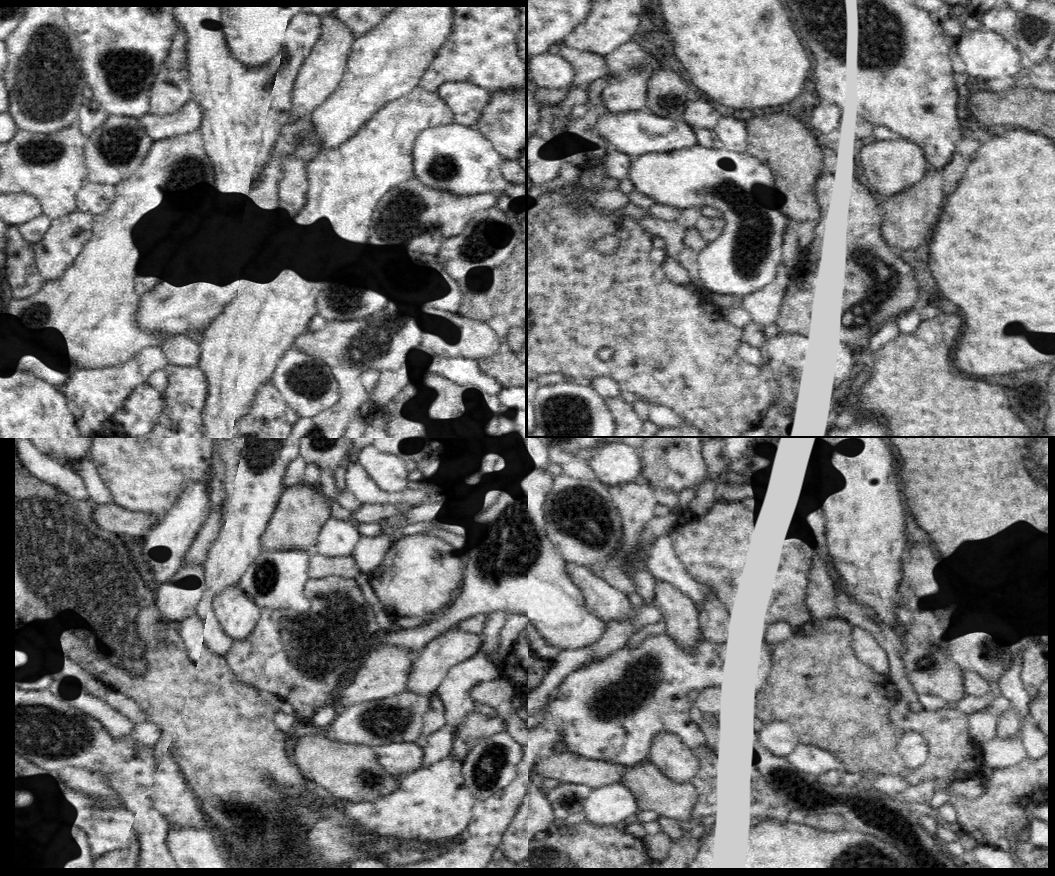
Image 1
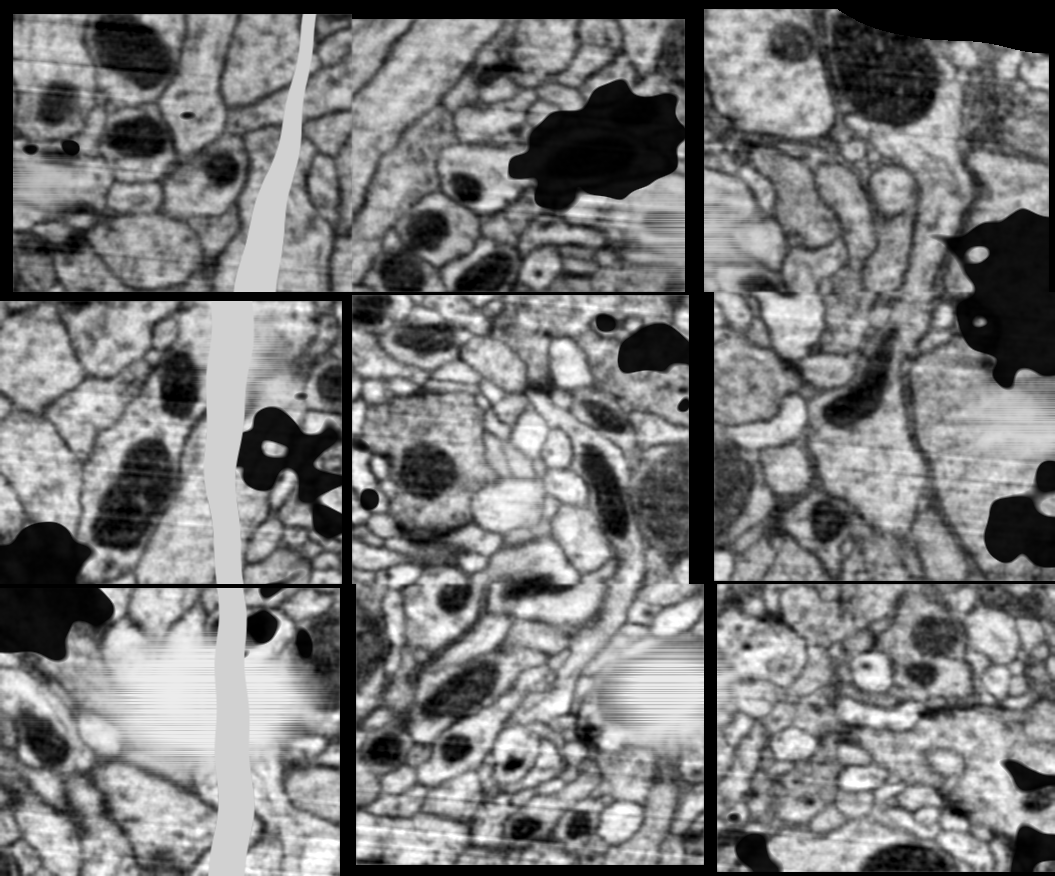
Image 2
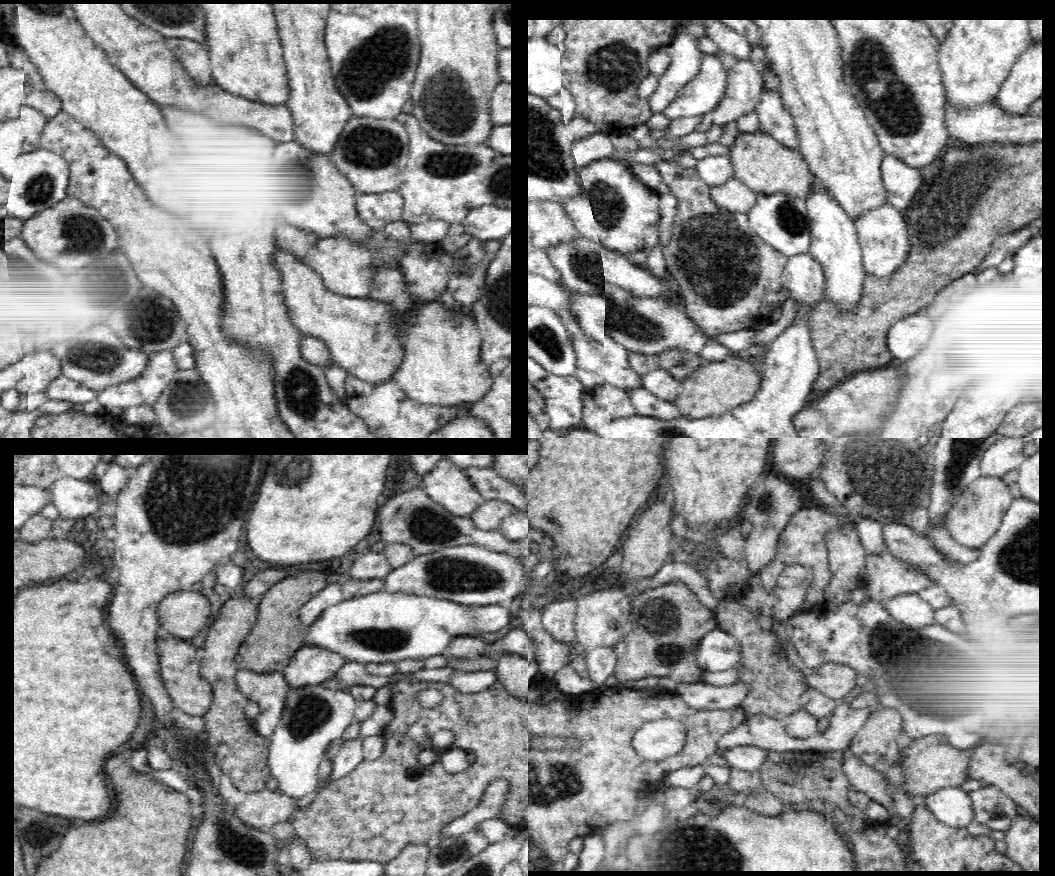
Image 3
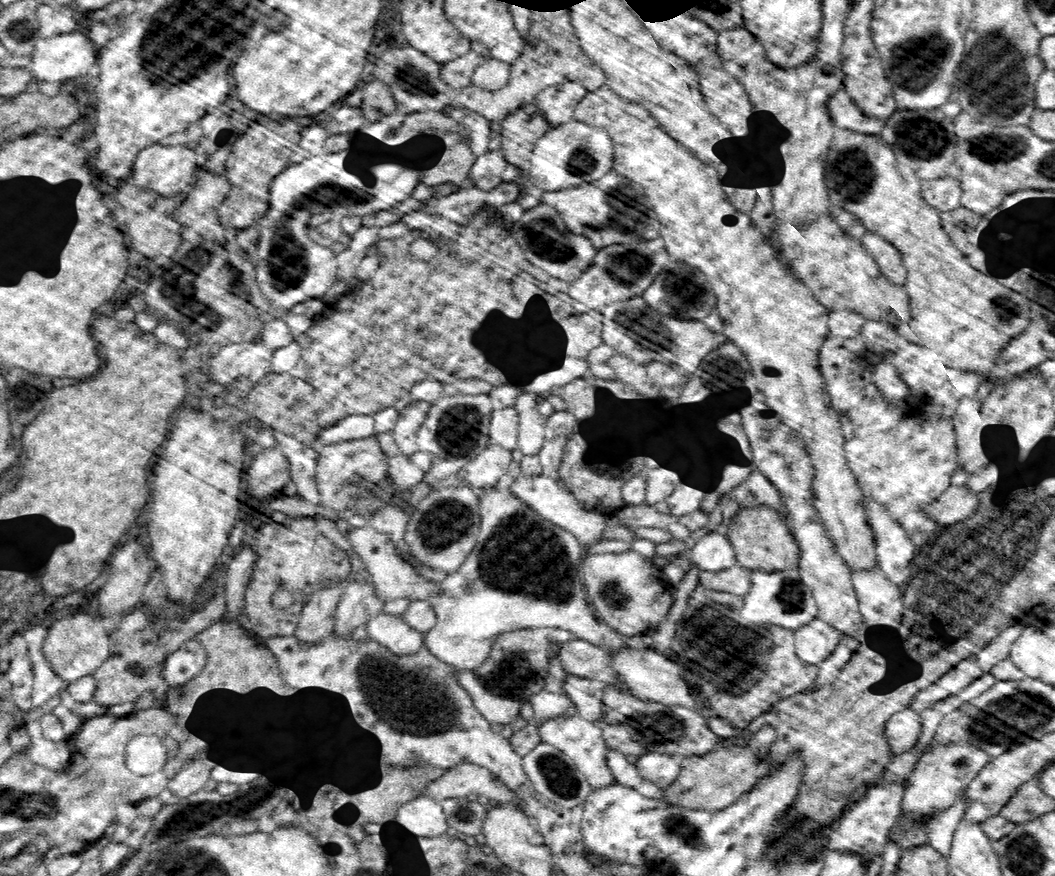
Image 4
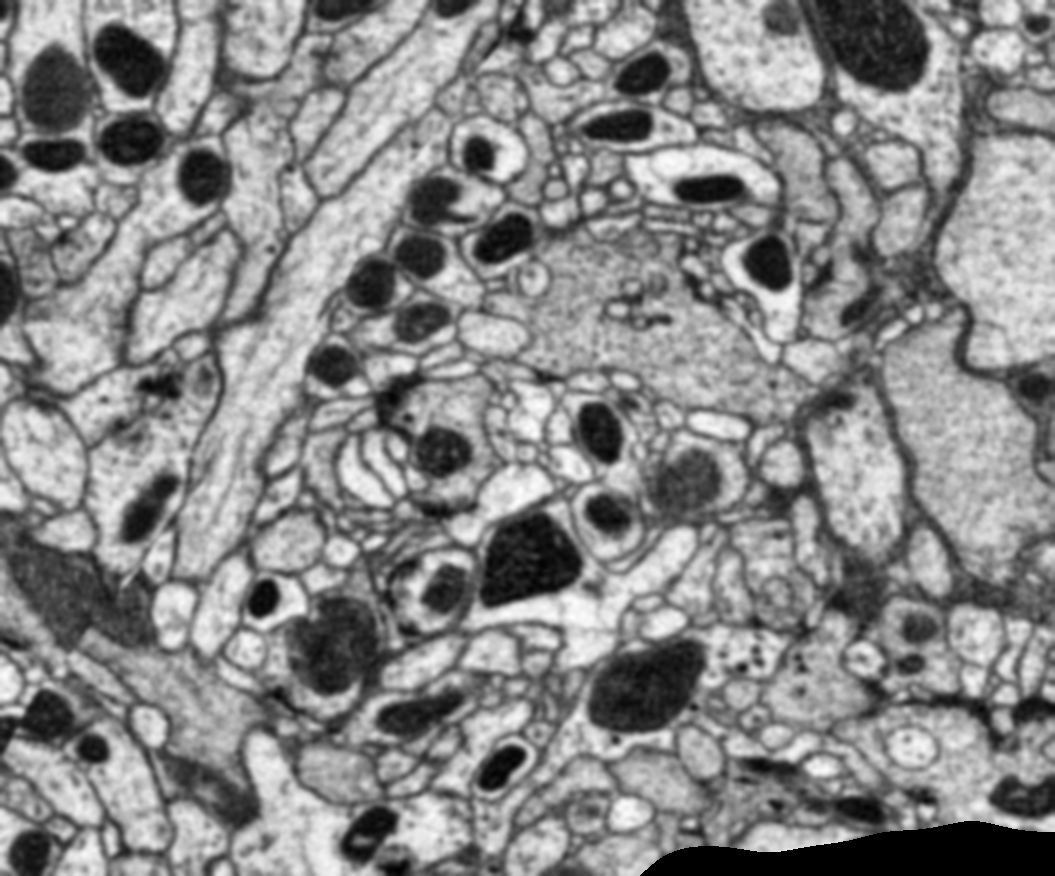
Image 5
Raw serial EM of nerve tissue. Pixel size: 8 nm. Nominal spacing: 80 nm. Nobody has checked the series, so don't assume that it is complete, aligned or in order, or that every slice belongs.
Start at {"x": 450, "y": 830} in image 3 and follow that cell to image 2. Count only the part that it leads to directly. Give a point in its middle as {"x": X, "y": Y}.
{"x": 569, "y": 365}

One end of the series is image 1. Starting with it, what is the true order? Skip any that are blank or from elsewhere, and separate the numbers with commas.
1, 4, 5, 3, 2

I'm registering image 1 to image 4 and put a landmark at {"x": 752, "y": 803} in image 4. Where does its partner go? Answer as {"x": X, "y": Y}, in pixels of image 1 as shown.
{"x": 297, "y": 791}

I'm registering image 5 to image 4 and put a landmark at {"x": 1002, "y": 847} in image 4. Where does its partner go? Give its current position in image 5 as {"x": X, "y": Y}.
{"x": 55, "y": 842}

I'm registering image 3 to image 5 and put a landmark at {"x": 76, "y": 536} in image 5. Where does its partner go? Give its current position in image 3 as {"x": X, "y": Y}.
{"x": 956, "y": 121}

